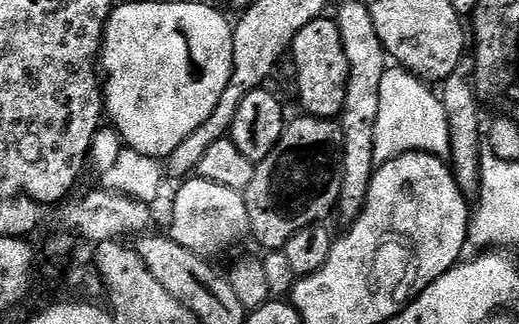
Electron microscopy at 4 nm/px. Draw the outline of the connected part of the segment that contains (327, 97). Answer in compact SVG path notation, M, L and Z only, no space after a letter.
M324 16L305 24L301 32L295 34L289 51L289 62L295 65L295 90L299 93L299 102L304 106L306 113L312 118L338 119L345 104L345 88L349 76L349 60L345 56L345 48L341 42L339 29L334 17Z

